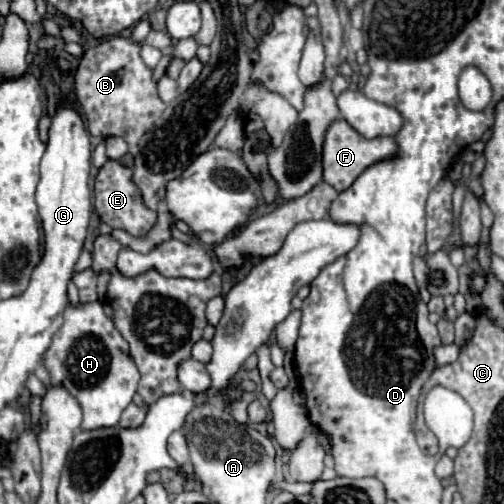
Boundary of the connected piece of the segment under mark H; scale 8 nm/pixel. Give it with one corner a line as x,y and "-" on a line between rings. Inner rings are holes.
99,302
65,308
65,322
59,328
59,332
55,334
53,344
47,350
43,364
47,366
47,370
51,374
51,384
63,384
79,400
79,404
83,408
83,424
81,424
83,430
117,426
121,412
131,404
131,398
139,384
139,370
129,354
129,346
123,340
123,336
119,334
119,330
113,326
111,318
103,312
103,306

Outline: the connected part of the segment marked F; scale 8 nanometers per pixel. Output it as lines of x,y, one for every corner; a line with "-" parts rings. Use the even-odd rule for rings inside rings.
335,120
329,128
327,128
327,138
323,142
323,180
327,184
331,184
337,192
347,190
355,178
371,164
391,158
395,156
397,148
395,148
395,140
393,138
373,138
373,140
365,140
361,138
345,120

